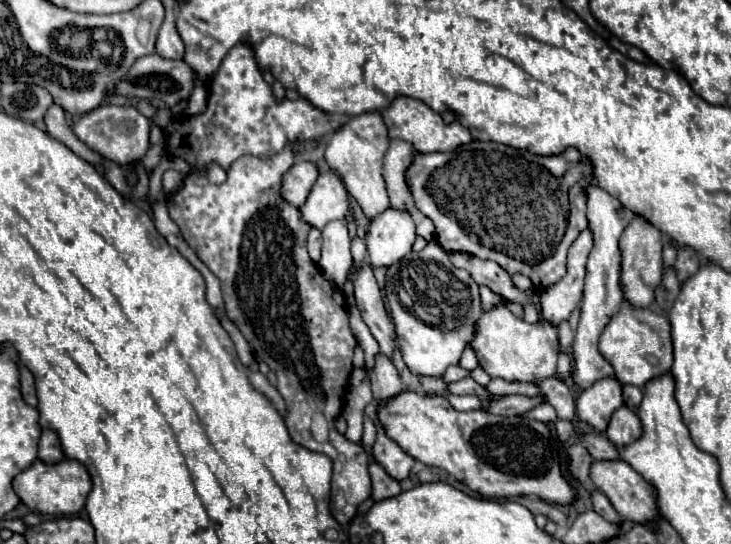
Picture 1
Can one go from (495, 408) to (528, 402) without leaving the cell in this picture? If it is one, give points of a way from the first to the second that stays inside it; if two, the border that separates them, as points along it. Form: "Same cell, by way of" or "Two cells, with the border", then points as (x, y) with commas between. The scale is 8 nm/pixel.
Same cell, by way of (497, 407)

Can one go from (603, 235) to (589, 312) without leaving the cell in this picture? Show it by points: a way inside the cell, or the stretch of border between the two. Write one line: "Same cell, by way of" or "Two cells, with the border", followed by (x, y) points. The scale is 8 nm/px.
Same cell, by way of (596, 273)

